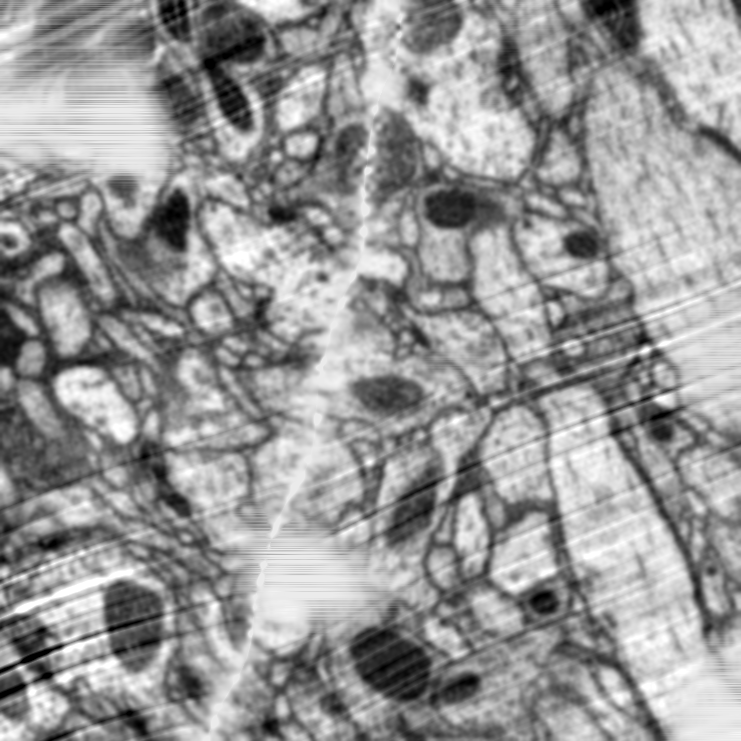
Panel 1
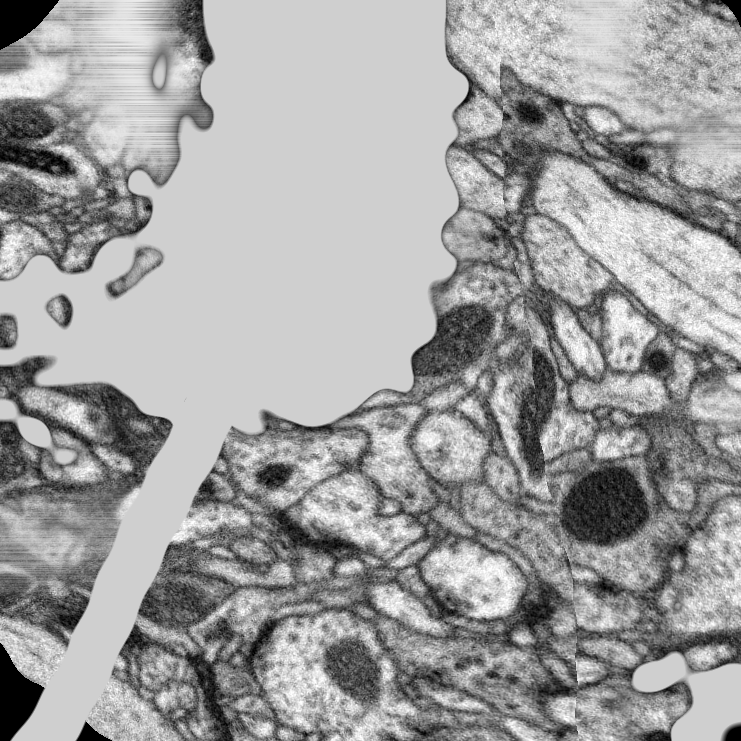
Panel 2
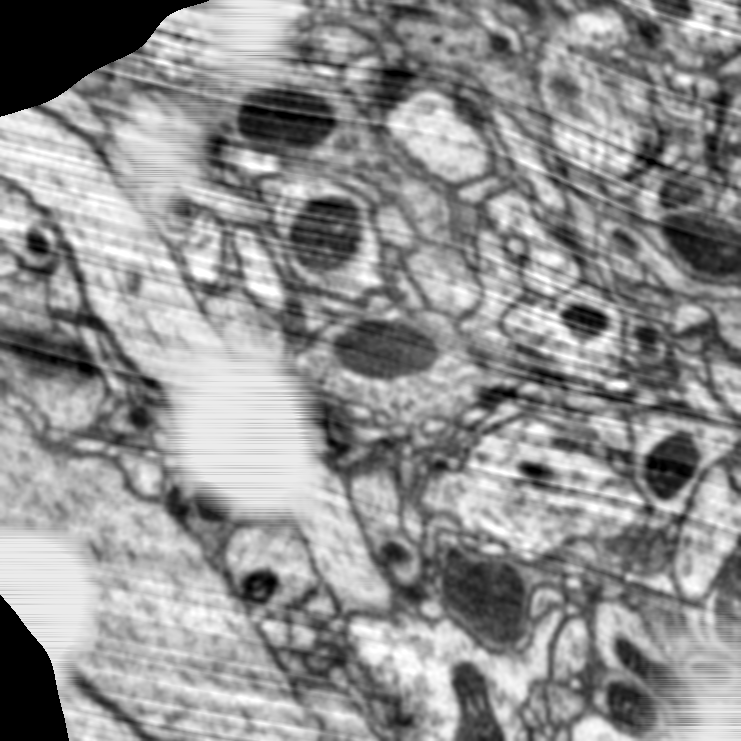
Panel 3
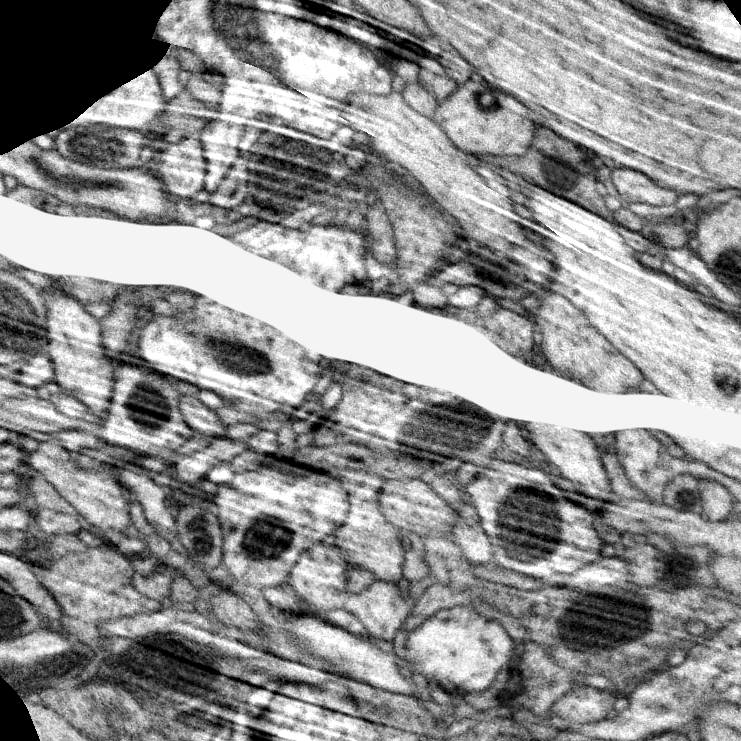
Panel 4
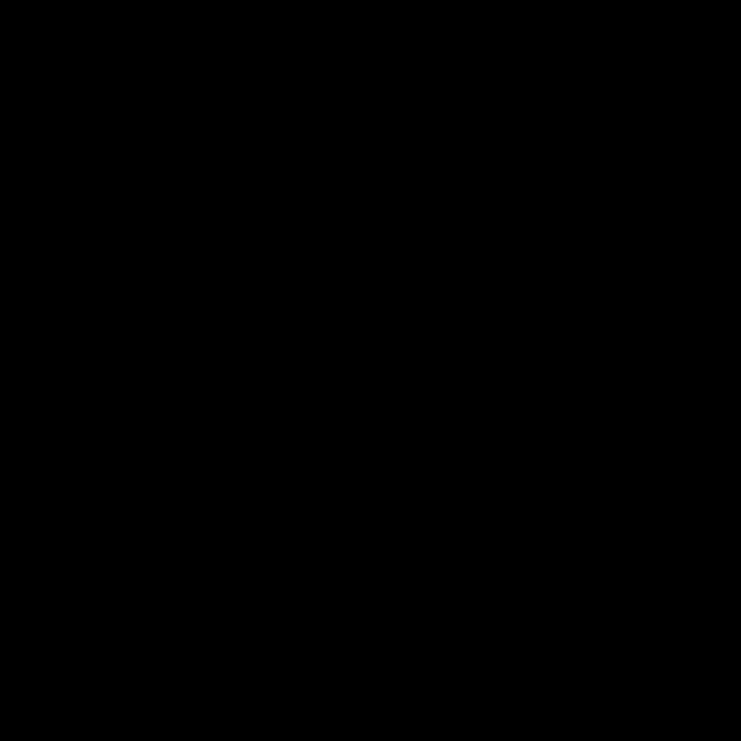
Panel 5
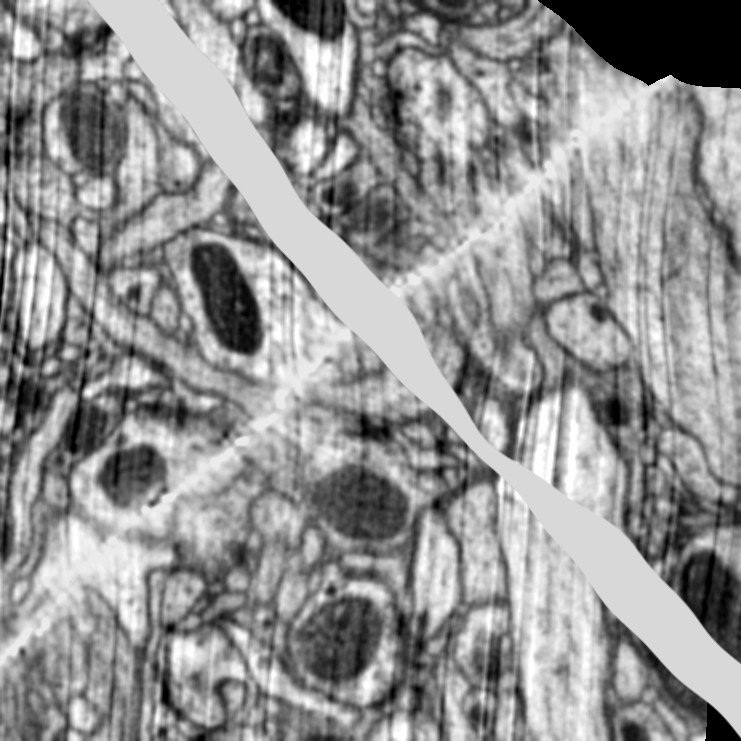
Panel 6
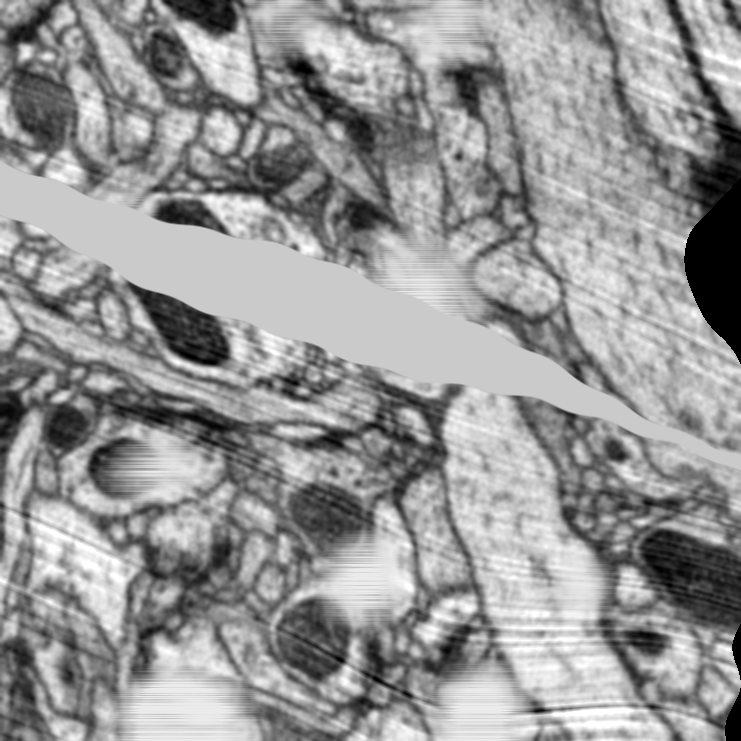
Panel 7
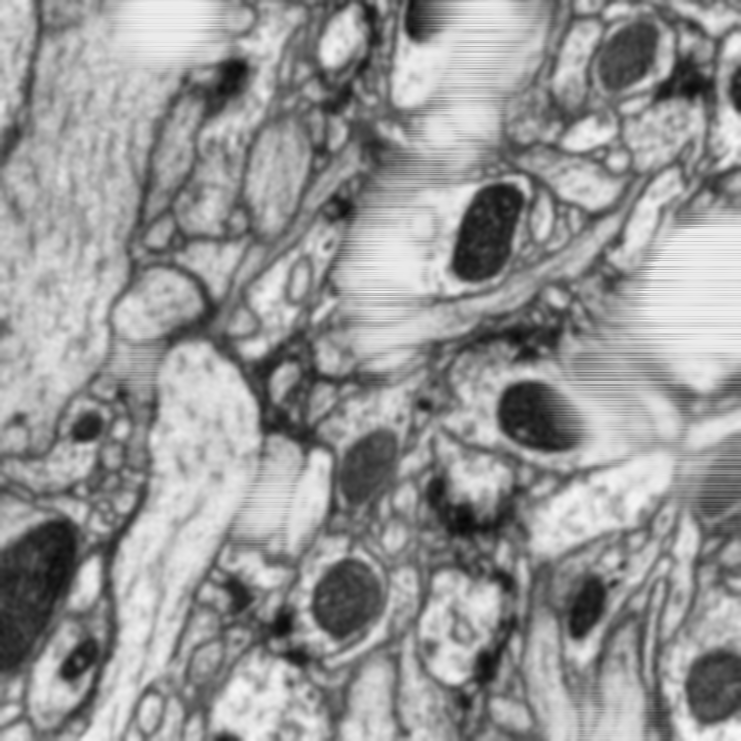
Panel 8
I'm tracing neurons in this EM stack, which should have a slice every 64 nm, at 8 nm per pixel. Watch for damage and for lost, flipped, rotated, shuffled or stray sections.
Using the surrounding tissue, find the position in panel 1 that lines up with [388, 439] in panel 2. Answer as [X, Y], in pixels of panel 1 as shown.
[289, 448]

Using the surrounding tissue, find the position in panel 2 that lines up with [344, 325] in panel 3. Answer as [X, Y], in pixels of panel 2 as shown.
[501, 343]

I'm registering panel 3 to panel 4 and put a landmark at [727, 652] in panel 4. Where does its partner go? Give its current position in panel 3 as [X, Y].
[193, 56]

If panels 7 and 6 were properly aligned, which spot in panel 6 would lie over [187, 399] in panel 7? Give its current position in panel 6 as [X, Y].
[211, 394]

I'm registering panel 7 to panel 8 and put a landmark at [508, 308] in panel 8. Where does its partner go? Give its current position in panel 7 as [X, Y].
[170, 392]

